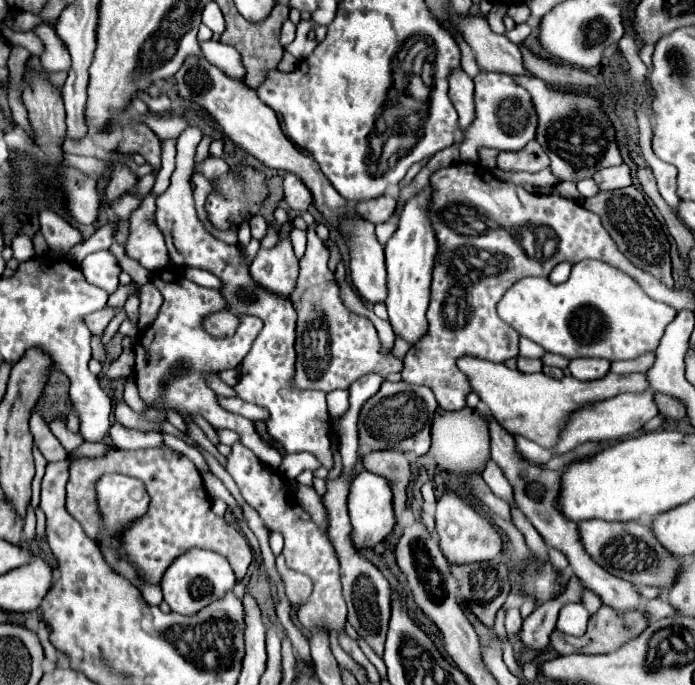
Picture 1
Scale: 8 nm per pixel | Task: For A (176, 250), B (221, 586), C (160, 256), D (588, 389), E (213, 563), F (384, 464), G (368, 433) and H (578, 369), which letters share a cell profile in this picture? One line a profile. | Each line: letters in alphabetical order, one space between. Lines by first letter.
A
B E
C
D
F
G
H

